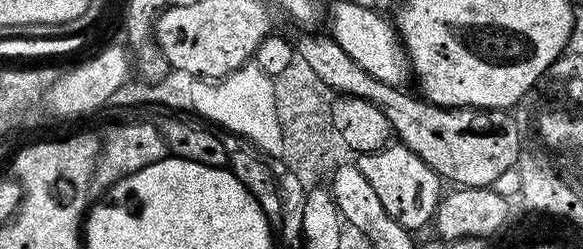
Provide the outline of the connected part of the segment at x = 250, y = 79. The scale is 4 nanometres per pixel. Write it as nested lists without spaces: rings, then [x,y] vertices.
[[[249,63],[227,77],[215,82],[212,97],[204,101],[204,113],[209,122],[217,121],[232,133],[241,133],[253,141],[253,146],[261,145],[268,152],[276,153],[283,143],[281,124],[277,121],[275,87],[276,82],[265,73],[260,72],[255,64]]]

